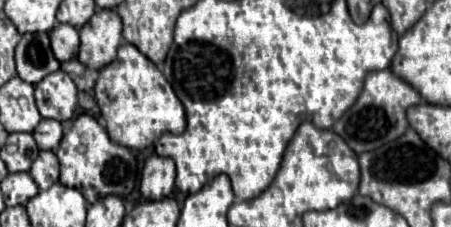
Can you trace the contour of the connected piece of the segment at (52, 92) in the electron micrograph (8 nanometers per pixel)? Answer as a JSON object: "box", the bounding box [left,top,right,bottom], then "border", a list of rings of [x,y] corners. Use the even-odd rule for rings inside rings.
{"box":[34,70,78,122],"border":[[[62,70],[52,72],[44,80],[40,80],[34,86],[34,96],[42,118],[54,118],[60,122],[70,120],[78,104],[76,84]]]}

